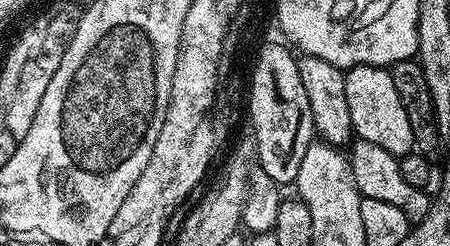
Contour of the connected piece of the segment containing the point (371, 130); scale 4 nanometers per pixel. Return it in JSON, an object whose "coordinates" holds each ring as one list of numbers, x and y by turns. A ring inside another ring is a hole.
{"coordinates":[[375,65,351,67,345,71,345,84,354,136,371,141,371,145,379,145,379,149,387,149,387,153,398,157,410,154,415,147,414,123,407,121,407,109,403,109,403,101,399,101,392,70]]}

